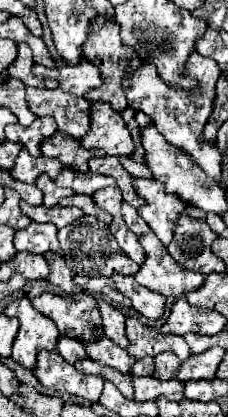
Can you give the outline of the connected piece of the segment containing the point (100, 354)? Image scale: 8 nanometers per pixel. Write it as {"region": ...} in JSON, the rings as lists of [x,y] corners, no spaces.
{"region":[[[107,336],[85,344],[85,348],[87,348],[87,354],[89,354],[91,360],[101,362],[105,366],[111,366],[111,368],[115,368],[115,370],[119,370],[123,374],[127,374],[131,370],[131,366],[135,364],[133,356],[129,356],[127,350],[113,344],[113,340],[109,340]]]}

